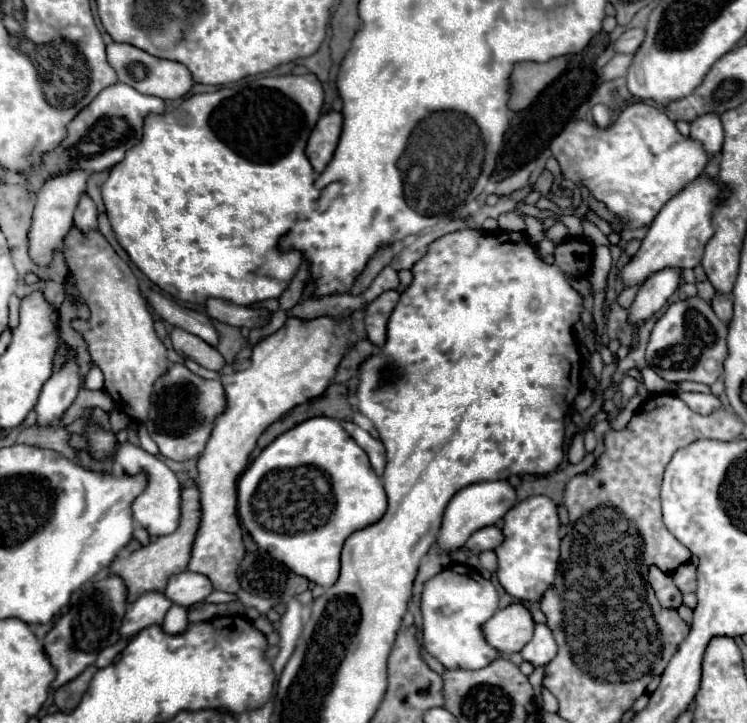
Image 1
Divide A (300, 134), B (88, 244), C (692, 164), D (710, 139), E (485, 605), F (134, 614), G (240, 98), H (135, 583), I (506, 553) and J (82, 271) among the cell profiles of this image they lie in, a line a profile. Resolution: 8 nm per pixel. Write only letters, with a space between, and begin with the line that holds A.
A G
B J
C
D
E
F
H
I

